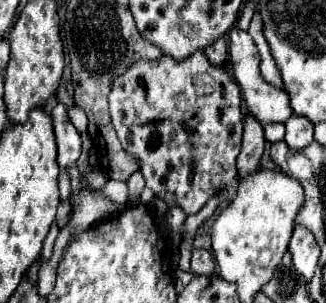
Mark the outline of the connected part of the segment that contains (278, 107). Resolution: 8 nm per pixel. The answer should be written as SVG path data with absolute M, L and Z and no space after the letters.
M232 27L232 31L228 33L230 37L230 63L232 63L232 73L240 85L240 89L244 91L244 99L246 105L258 123L268 125L268 123L284 123L290 115L292 115L292 107L288 101L288 93L284 89L276 89L270 83L264 81L264 77L260 75L260 55L256 51L256 45L252 43L252 37L238 29Z

